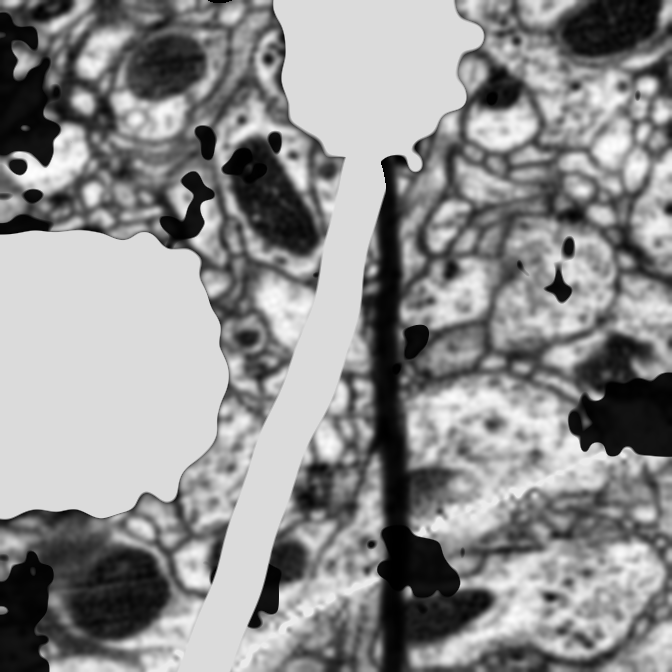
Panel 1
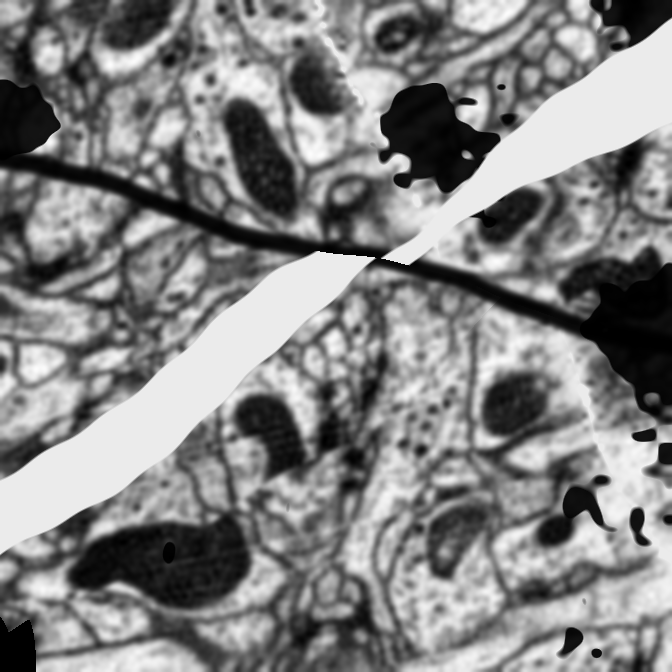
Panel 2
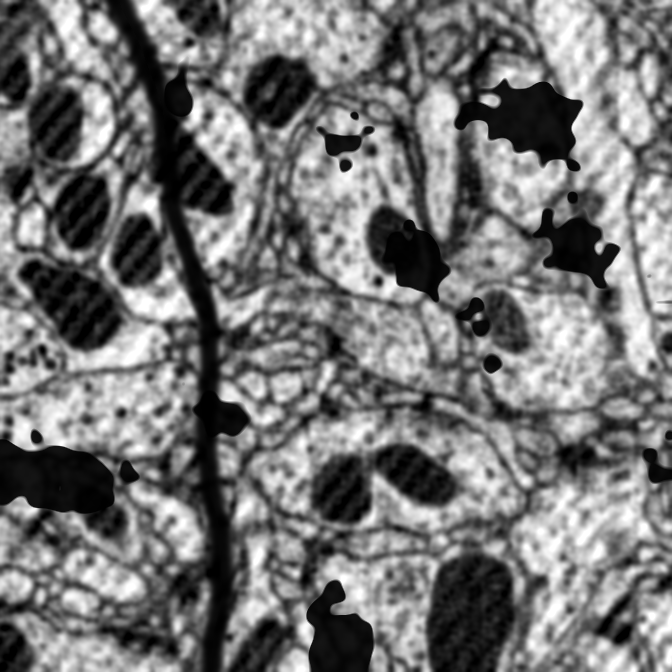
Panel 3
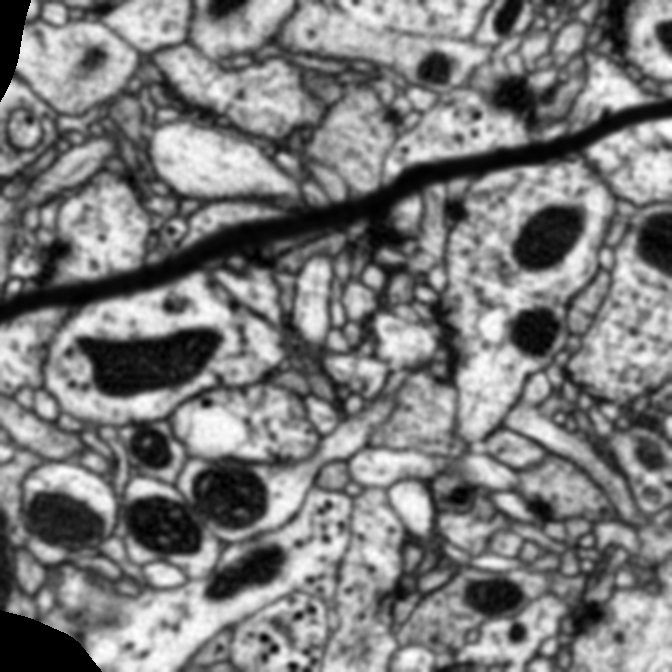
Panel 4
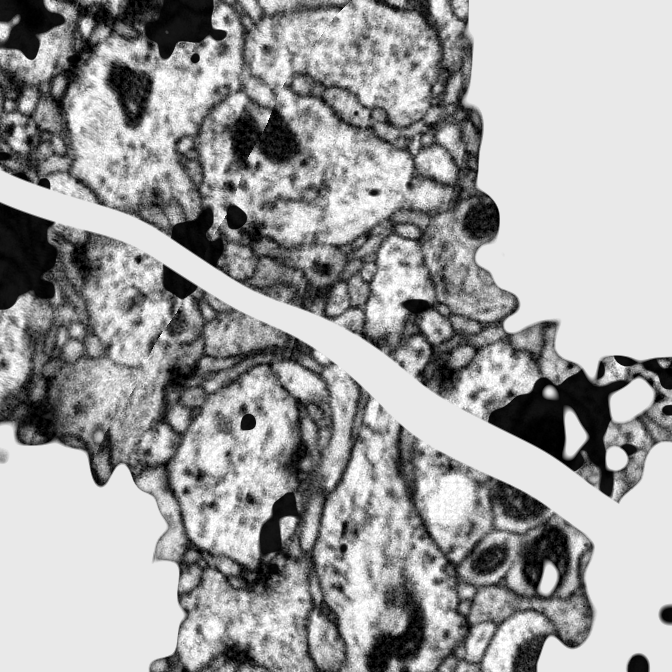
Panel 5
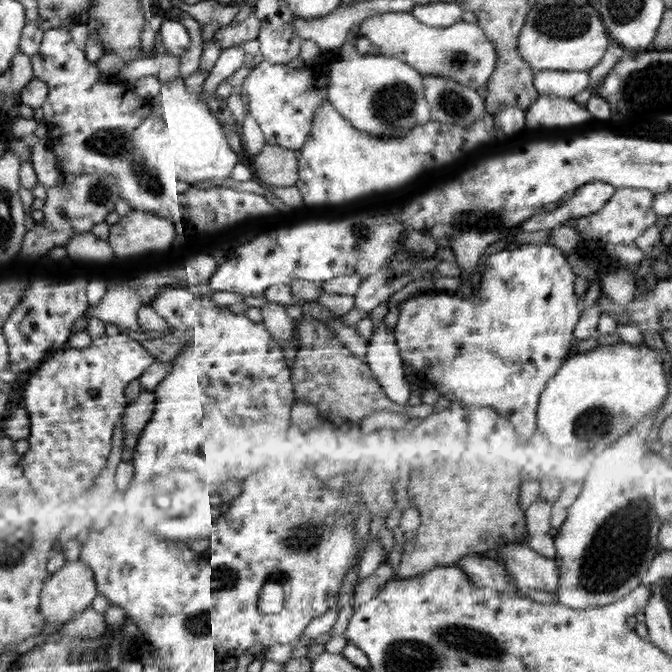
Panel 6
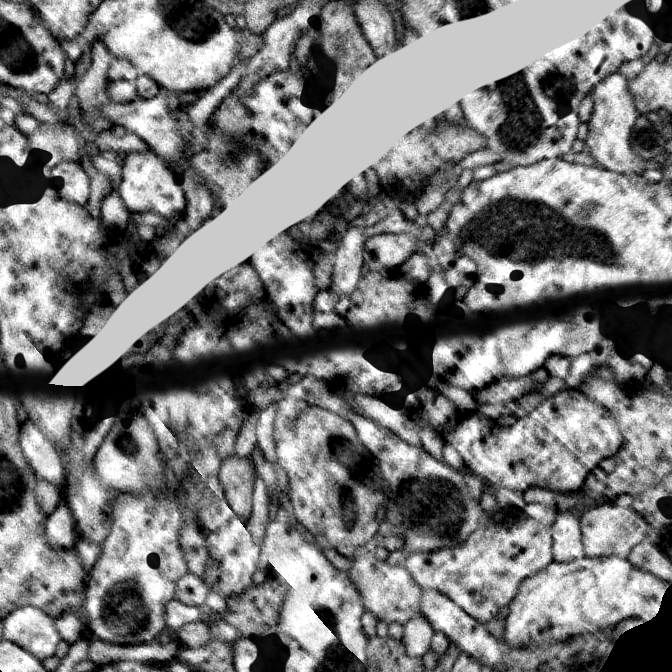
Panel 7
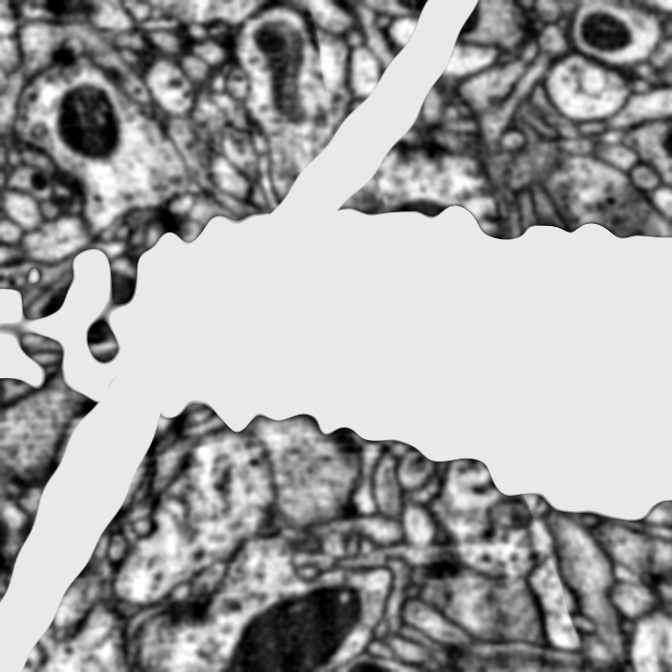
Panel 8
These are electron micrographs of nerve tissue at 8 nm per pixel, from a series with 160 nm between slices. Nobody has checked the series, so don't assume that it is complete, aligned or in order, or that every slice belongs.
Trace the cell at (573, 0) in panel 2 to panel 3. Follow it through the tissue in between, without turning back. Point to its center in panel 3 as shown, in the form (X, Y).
(101, 27)

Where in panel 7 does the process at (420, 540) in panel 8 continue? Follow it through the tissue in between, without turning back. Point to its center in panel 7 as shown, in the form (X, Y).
(347, 266)

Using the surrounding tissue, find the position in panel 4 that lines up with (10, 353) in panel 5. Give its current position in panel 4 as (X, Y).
(401, 34)

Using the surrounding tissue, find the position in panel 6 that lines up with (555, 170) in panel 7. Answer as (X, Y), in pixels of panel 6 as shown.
(331, 601)

